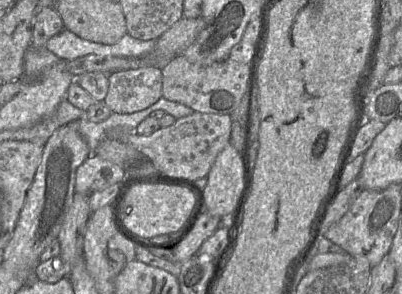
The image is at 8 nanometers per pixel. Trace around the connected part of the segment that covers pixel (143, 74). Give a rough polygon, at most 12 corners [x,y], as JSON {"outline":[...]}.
{"outline":[[155,66],[109,75],[112,113],[144,110],[162,97]]}

